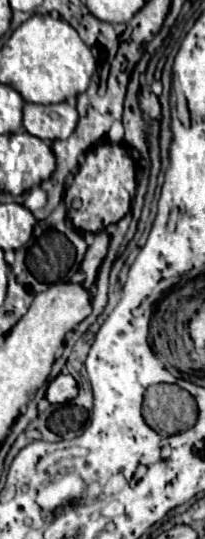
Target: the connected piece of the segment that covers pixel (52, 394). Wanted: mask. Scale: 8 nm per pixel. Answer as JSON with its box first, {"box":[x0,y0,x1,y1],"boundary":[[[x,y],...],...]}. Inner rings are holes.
{"box":[47,373,78,403],"boundary":[[[59,373],[51,383],[49,383],[49,389],[47,389],[47,399],[49,403],[67,403],[71,399],[75,398],[78,394],[78,384],[71,375],[67,373]]]}

